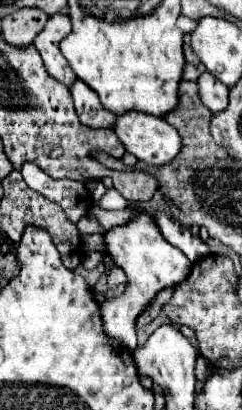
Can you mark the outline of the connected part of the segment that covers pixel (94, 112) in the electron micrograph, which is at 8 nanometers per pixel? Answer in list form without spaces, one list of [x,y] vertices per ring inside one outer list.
[[[79,79],[75,81],[75,85],[71,87],[71,95],[75,99],[75,109],[83,125],[93,127],[93,129],[113,129],[115,127],[117,115],[107,111],[101,105],[97,93],[93,93],[93,89],[89,89],[83,81]]]

